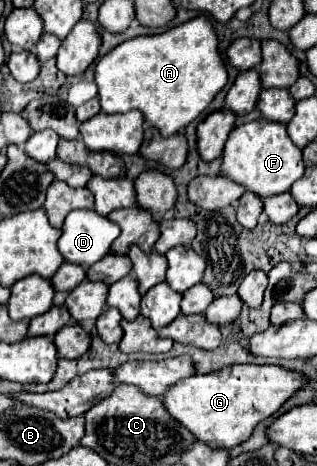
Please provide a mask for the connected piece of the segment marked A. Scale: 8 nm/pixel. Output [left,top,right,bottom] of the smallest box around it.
[95,16,227,136]

